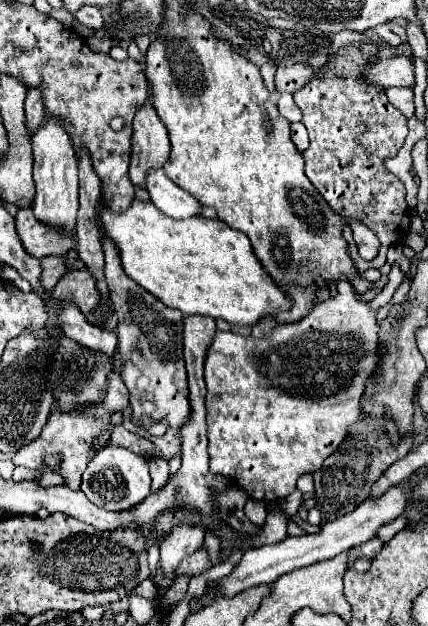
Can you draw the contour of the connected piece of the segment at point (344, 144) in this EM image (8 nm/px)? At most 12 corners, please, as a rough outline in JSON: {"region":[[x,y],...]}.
{"region":[[345,48],[293,94],[309,130],[307,178],[335,214],[381,242],[411,224],[385,168],[407,118],[361,78],[379,48]]}

